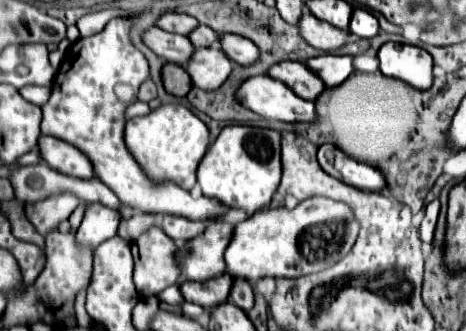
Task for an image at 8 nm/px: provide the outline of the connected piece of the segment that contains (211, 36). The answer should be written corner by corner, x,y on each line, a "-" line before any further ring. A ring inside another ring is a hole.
200,24
198,28
192,30
192,36
190,36
188,40
192,42
194,48
200,48
200,46
212,46
212,42
218,42
218,38
220,38
220,36
218,36
212,28

